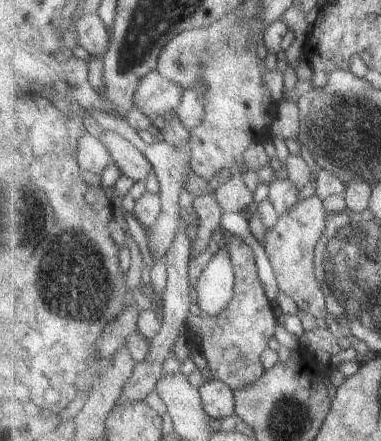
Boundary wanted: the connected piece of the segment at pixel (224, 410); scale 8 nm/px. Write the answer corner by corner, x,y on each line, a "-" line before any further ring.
208,379
199,387
203,409
210,418
221,419
235,414
234,389
224,381

